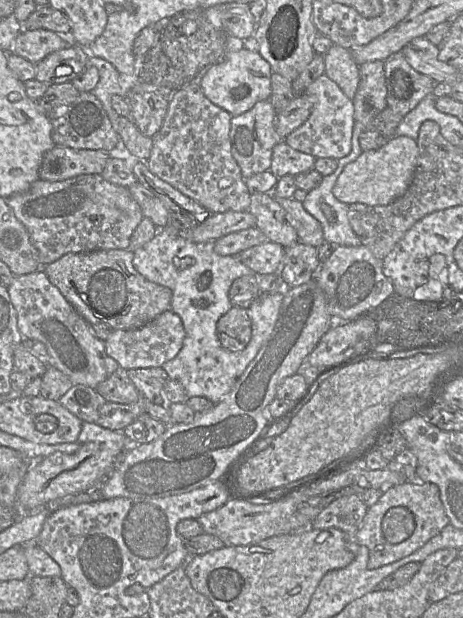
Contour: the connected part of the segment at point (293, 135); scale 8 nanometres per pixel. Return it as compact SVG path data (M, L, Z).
M326 74L318 77L304 94L315 97L315 104L308 119L284 138L293 149L316 158L340 159L347 156L352 148L352 133L355 124L354 105L341 88Z

